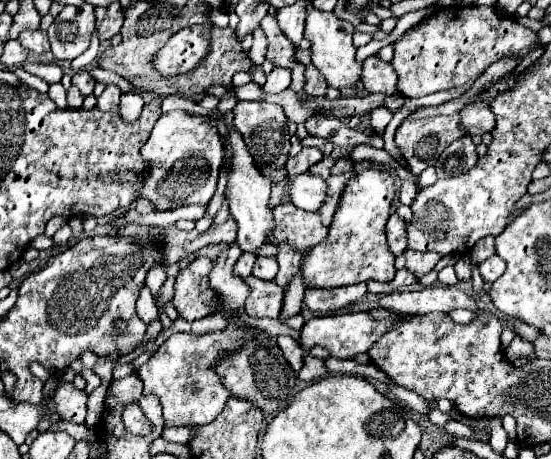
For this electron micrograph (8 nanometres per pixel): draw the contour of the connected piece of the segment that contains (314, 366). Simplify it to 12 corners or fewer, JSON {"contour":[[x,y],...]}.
{"contour":[[308,354],[298,378],[304,382],[324,378],[328,372],[320,358]]}

